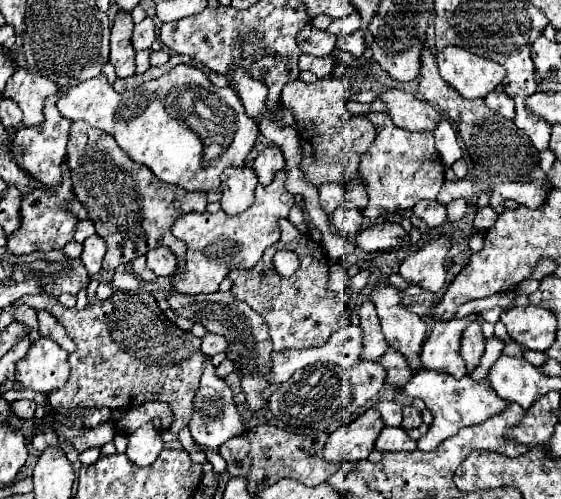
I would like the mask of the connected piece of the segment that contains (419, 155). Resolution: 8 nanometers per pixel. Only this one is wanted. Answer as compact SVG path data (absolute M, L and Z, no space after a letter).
M371 112L371 122L376 126L376 139L360 159L360 175L366 181L370 201L363 210L368 218L385 213L412 209L422 199L436 199L444 183L444 165L434 147L432 133L414 133L396 127L387 113Z

